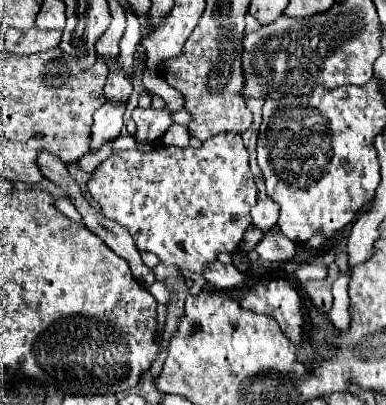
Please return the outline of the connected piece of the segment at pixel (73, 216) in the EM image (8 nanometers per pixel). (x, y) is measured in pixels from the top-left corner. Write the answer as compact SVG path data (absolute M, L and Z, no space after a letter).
M57 199L55 202L55 207L59 213L63 213L63 215L68 217L71 221L77 221L77 223L81 221L81 215L77 213L77 209L75 209L69 199Z

